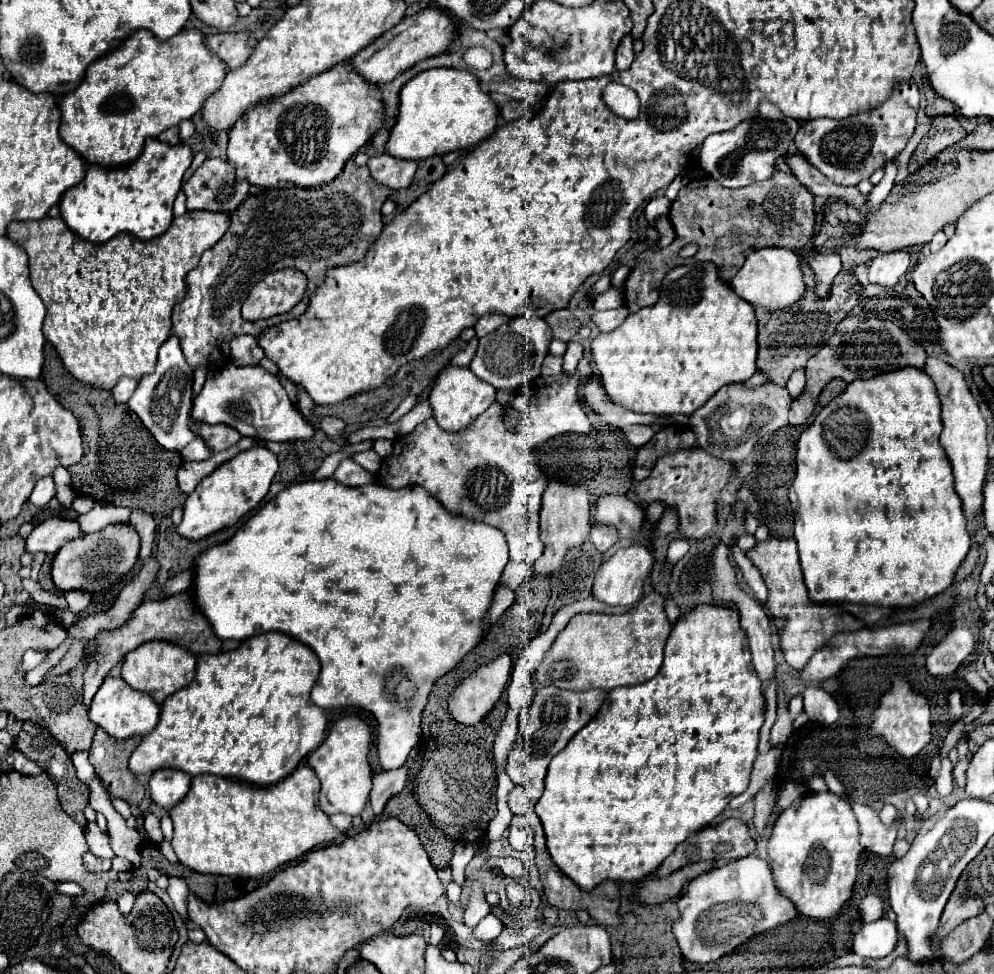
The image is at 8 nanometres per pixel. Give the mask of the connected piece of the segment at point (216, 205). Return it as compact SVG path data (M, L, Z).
M207 158L183 184L187 210L233 212L249 192L245 180L237 180L235 170L221 158Z

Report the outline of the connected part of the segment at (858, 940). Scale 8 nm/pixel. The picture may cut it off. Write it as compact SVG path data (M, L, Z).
M879 918L875 922L863 924L859 932L855 932L853 952L865 958L883 958L893 952L897 940L897 924L887 918Z

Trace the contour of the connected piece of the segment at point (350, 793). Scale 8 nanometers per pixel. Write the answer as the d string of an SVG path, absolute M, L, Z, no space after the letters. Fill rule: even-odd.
M343 716L339 718L325 740L307 756L309 766L315 770L321 782L319 806L325 814L349 814L359 816L369 800L371 792L371 766L367 760L371 744L371 728L359 716Z

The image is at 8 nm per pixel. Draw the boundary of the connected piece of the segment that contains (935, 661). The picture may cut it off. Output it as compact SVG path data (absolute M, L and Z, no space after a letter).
M967 628L951 630L941 644L933 648L927 656L927 672L931 676L949 676L957 670L957 666L971 654L975 644L975 636Z

